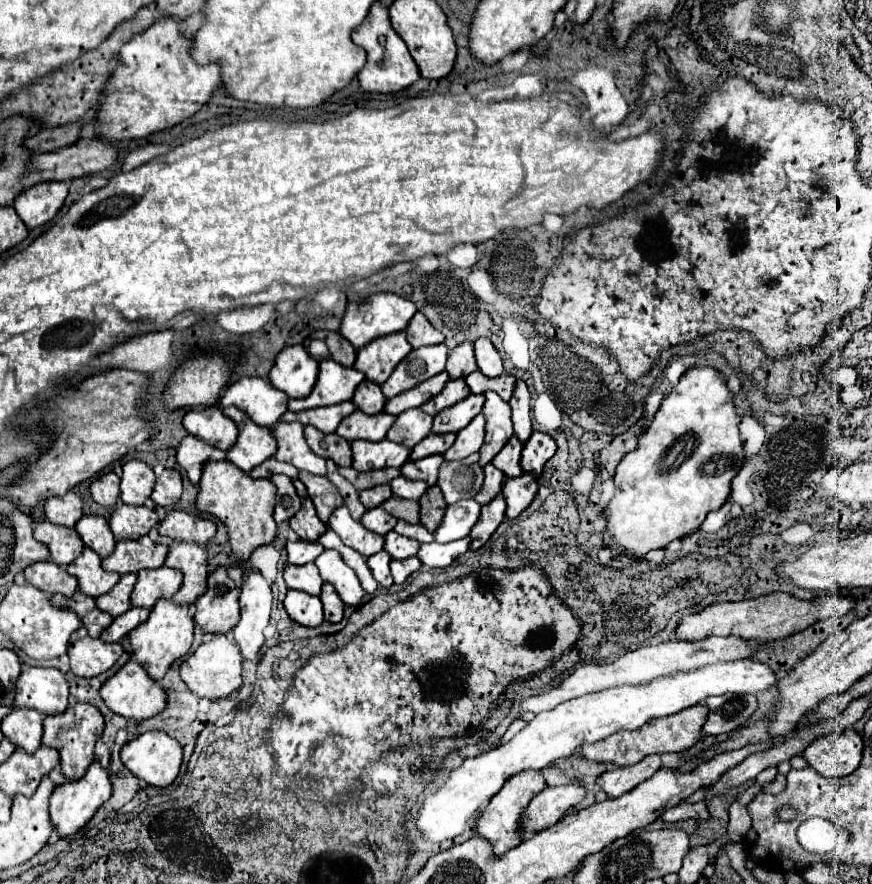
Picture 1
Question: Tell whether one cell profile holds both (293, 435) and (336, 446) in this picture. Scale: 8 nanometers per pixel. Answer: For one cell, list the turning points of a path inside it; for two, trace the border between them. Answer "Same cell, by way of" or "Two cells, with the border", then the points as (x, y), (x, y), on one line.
Two cells, with the border (304, 426), (304, 435), (309, 448), (315, 454), (326, 459)

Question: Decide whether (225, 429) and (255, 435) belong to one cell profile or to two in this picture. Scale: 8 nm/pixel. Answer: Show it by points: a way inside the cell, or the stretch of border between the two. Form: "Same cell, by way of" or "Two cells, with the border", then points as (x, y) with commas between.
Two cells, with the border (215, 405), (219, 410), (223, 411), (225, 416), (233, 420), (238, 428), (237, 442), (227, 453)

